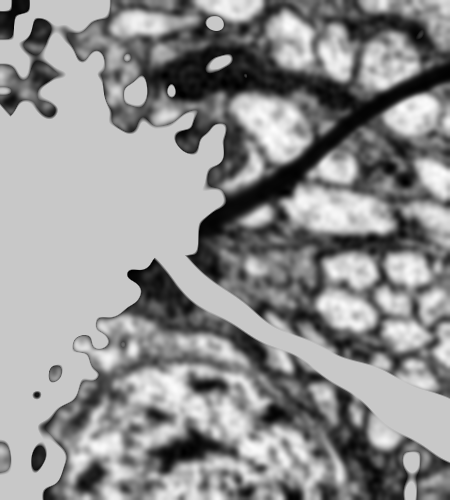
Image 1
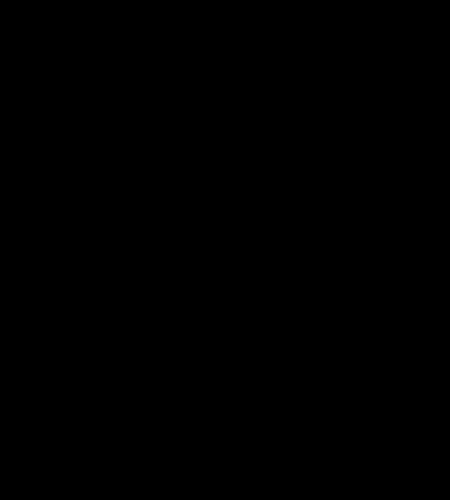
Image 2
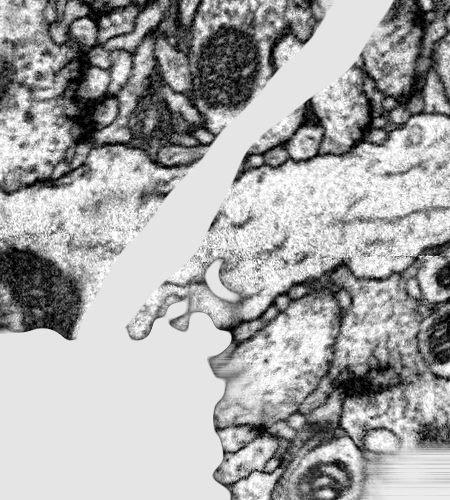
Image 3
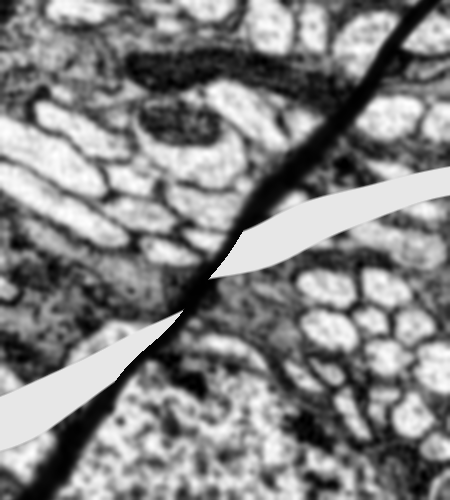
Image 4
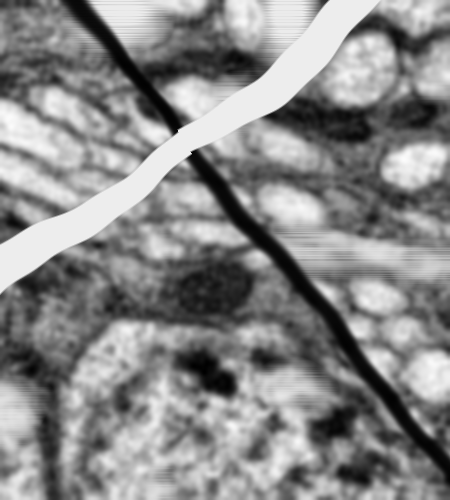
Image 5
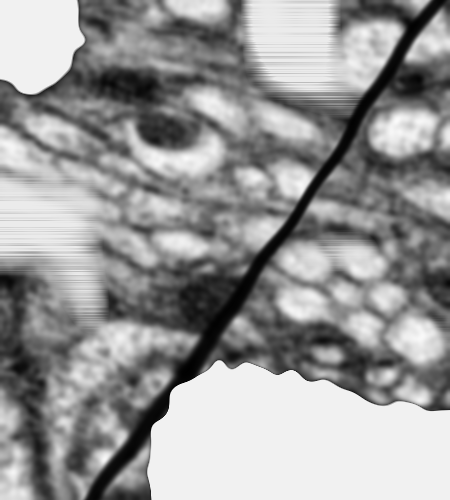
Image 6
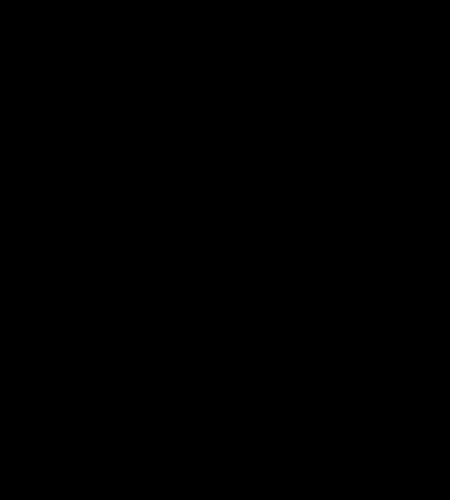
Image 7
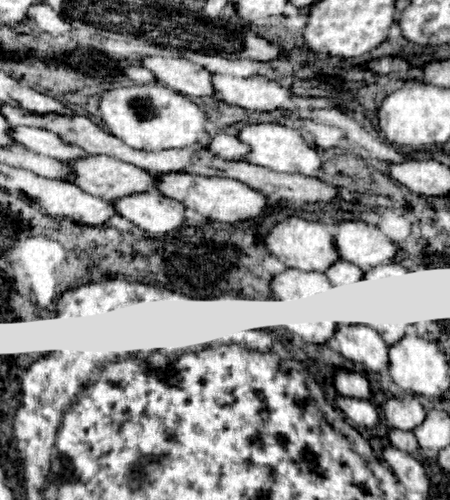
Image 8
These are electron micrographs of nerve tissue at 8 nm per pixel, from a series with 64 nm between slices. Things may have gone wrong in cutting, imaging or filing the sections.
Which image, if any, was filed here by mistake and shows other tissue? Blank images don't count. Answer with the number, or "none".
3

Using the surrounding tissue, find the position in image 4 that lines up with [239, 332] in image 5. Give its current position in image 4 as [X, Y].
[208, 334]

